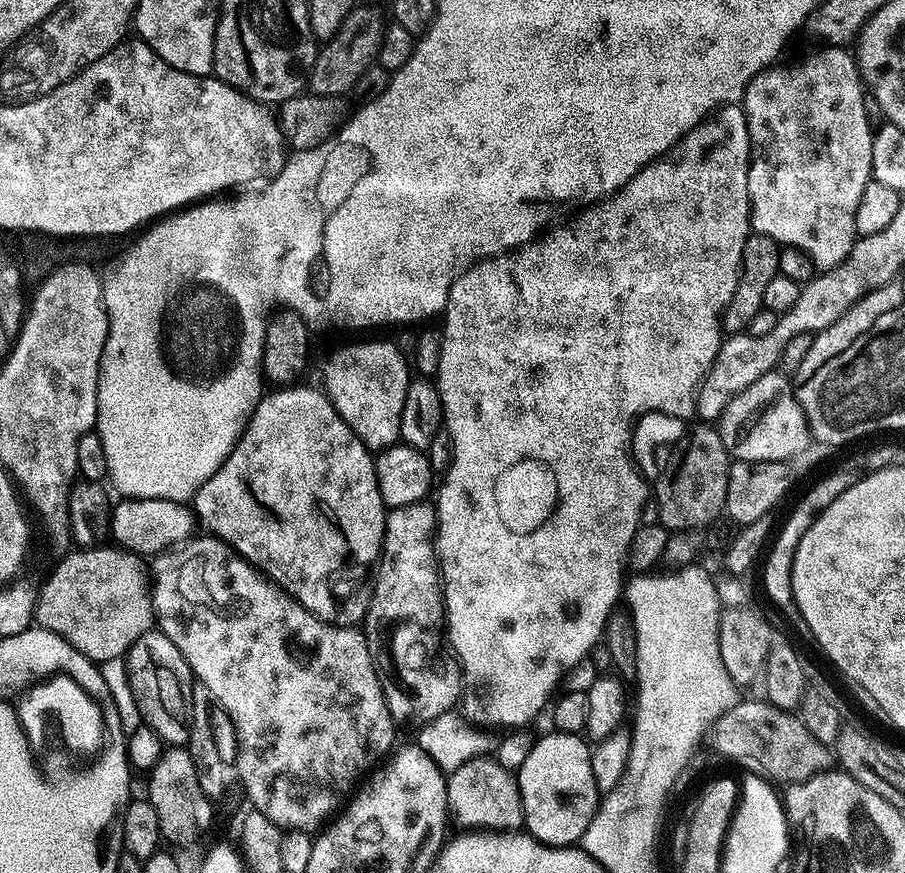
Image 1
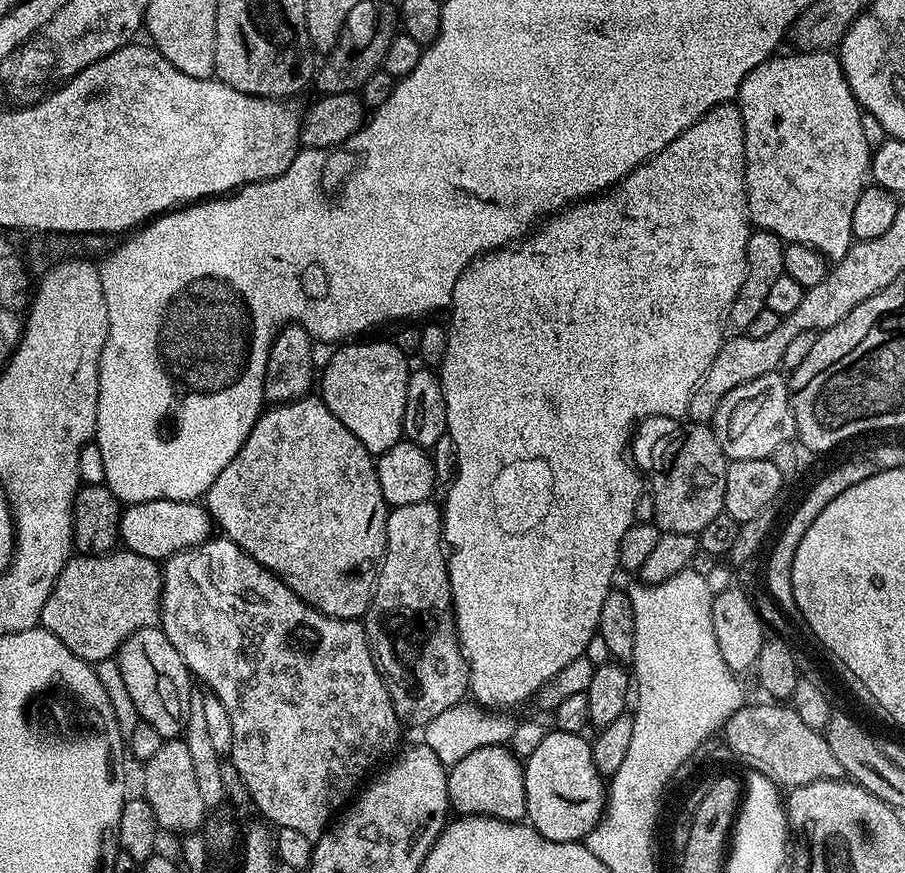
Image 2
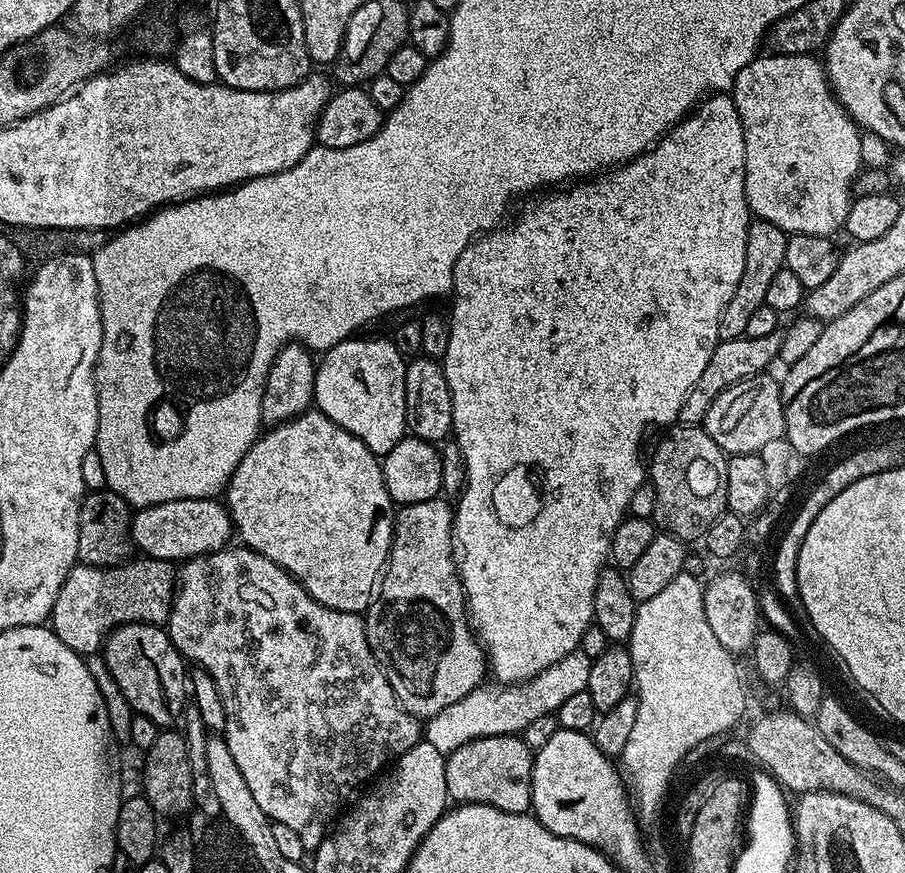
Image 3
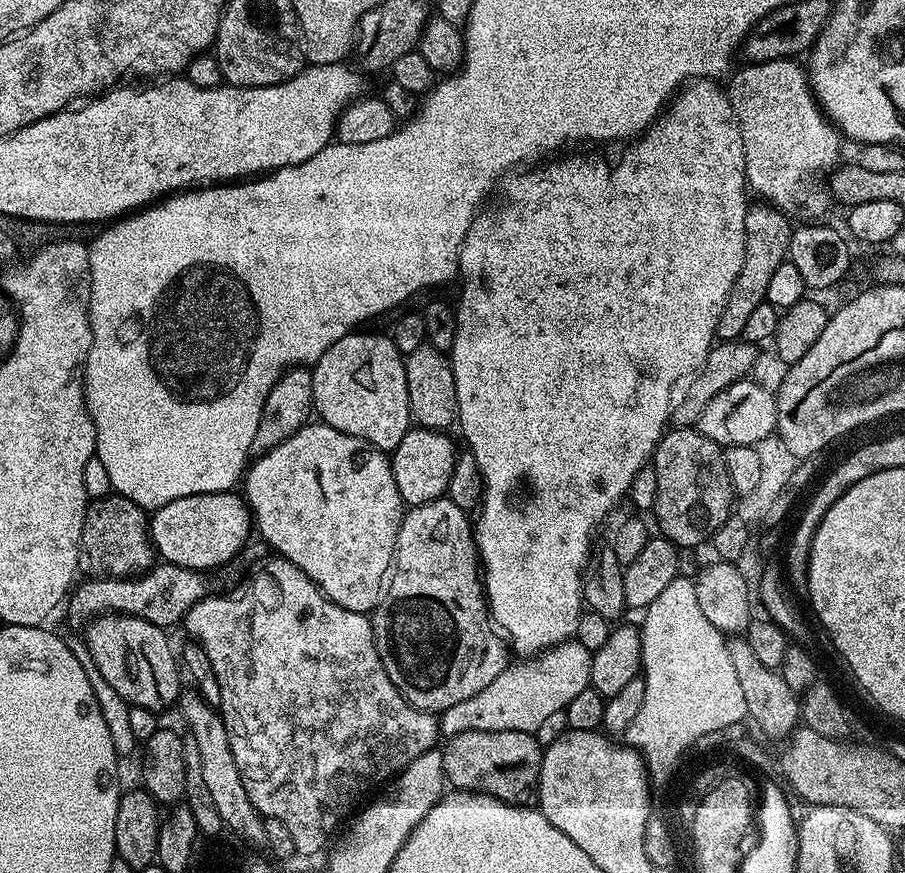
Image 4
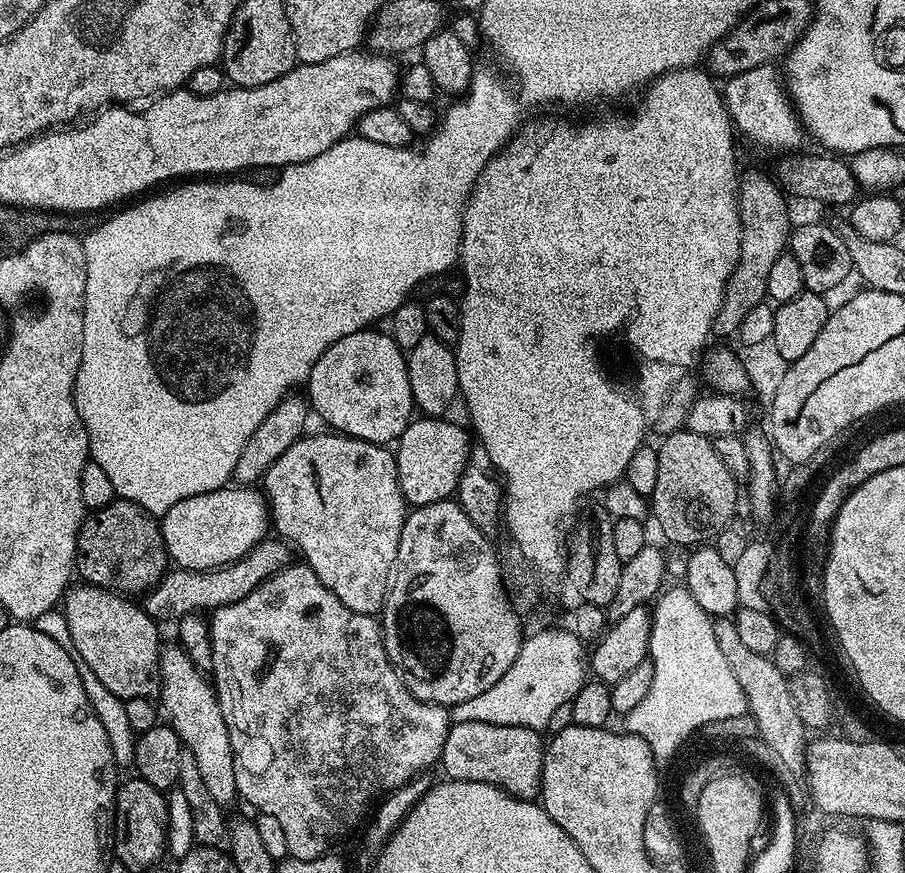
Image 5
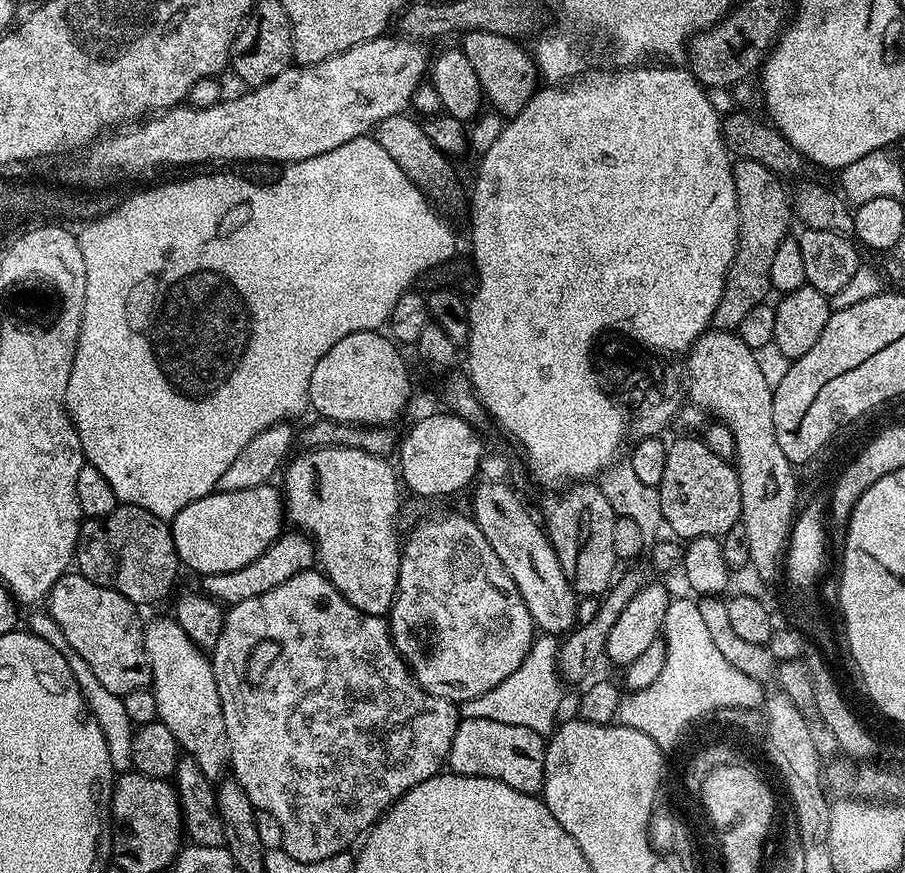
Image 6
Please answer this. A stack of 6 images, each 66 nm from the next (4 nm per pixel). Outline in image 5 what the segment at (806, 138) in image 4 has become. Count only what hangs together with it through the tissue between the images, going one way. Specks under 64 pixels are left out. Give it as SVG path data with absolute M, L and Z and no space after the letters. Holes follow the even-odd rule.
M775 63L754 66L746 74L727 77L723 85L724 105L728 108L728 117L732 119L735 131L745 136L752 144L765 148L768 152L792 154L806 141L804 125L796 115L792 97L789 96L785 81L776 73Z

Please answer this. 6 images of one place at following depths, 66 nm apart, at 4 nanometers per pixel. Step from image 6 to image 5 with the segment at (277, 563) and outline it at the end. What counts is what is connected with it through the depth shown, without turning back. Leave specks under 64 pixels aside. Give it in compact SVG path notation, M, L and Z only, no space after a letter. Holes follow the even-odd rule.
M265 538L245 556L221 568L210 570L176 568L165 572L164 577L143 597L142 607L157 622L163 620L179 622L183 616L204 614L222 606L234 606L234 602L242 602L246 594L254 594L254 590L258 590L262 582L287 568L293 560L293 549L285 541L279 538Z

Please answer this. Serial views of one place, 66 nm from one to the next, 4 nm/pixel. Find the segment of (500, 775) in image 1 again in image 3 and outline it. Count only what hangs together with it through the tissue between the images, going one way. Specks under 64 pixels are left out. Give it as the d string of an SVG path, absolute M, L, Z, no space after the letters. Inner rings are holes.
M519 735L514 736L483 736L477 740L466 742L458 746L458 750L447 753L446 790L449 801L457 805L485 804L494 806L503 812L527 813L532 807L532 761L533 749L526 746L526 742Z

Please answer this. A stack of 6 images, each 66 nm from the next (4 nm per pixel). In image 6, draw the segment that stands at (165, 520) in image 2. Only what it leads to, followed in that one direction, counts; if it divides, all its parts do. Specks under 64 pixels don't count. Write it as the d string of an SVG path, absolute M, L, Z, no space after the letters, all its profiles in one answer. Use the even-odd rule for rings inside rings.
M267 483L250 490L217 490L178 510L170 527L181 565L206 577L226 574L226 570L242 570L242 566L254 562L258 554L279 538L286 524L281 489L272 487Z

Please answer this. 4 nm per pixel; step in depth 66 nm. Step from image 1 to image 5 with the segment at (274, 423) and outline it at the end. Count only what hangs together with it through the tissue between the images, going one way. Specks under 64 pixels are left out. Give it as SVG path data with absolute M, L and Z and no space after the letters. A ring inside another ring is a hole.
M343 434L300 437L264 475L262 491L268 502L275 535L302 555L314 574L350 610L376 616L383 609L394 575L398 542L406 515L406 501L396 469L395 455L385 445L371 444Z

